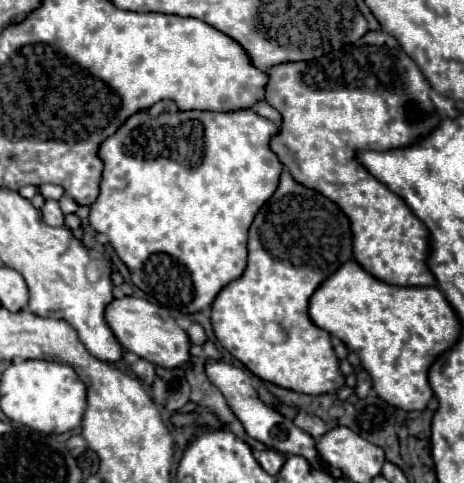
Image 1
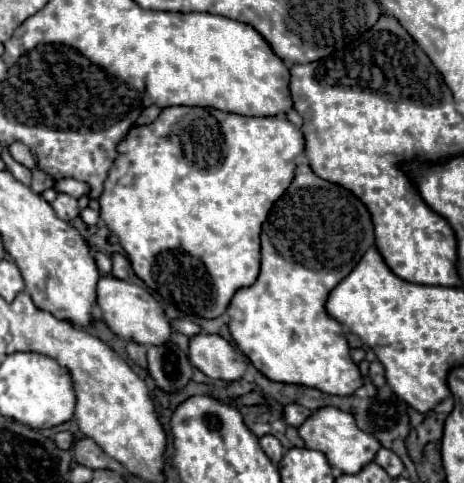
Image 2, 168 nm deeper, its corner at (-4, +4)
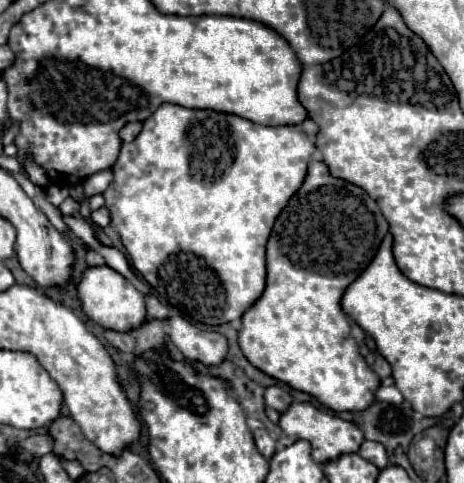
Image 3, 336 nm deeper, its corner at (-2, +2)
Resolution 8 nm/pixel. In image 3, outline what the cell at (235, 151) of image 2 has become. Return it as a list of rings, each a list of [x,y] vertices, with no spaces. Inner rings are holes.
[[[164,103],[160,105],[146,121],[144,129],[132,143],[124,143],[120,149],[118,161],[112,165],[114,179],[108,185],[108,189],[102,193],[106,199],[106,209],[110,211],[112,225],[116,227],[122,245],[130,257],[130,265],[154,287],[156,295],[168,303],[172,309],[176,309],[182,317],[188,317],[192,321],[204,323],[204,325],[222,325],[234,319],[240,319],[242,313],[262,295],[264,281],[266,281],[266,241],[270,237],[270,229],[282,211],[282,207],[288,203],[288,199],[300,189],[308,159],[314,151],[314,143],[308,139],[308,135],[298,125],[282,125],[282,127],[266,127],[252,123],[248,119],[242,119],[238,115],[218,113],[218,111],[200,111],[200,109],[186,109],[180,105]]]

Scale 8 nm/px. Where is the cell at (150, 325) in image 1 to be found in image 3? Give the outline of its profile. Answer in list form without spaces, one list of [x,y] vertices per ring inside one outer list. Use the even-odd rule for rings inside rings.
[[[108,265],[88,267],[84,271],[82,281],[78,283],[78,297],[82,301],[82,311],[92,321],[102,325],[104,329],[126,333],[126,331],[134,331],[134,329],[142,327],[148,321],[144,295],[130,281],[126,281],[120,273],[116,273]]]

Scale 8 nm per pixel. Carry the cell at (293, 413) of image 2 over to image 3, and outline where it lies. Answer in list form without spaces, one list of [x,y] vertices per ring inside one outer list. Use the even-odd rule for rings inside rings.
[[[268,387],[264,393],[266,405],[276,409],[278,413],[284,413],[284,409],[288,409],[288,405],[292,405],[292,397],[288,391],[284,391],[282,387]]]

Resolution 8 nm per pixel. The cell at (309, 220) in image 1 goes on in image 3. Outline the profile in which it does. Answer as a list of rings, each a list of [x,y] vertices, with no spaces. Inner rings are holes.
[[[310,161],[302,187],[292,195],[272,227],[266,245],[268,275],[264,293],[242,315],[238,345],[244,357],[256,369],[288,383],[292,389],[316,397],[334,411],[366,409],[374,401],[380,379],[360,357],[358,345],[350,337],[350,323],[340,307],[340,297],[344,289],[368,267],[386,233],[388,223],[376,201],[364,189],[330,177],[322,161]]]

